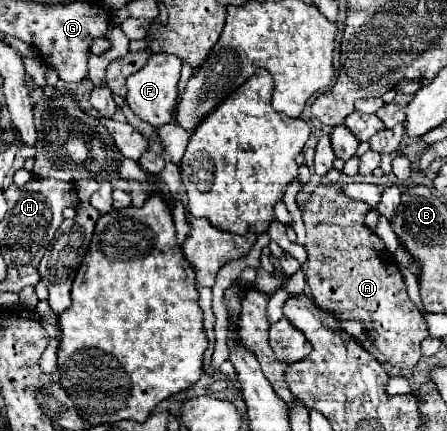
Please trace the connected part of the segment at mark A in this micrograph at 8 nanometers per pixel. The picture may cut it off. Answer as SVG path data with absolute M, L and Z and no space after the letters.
M318 185L314 193L310 193L308 201L302 205L302 219L306 225L306 251L308 251L308 269L306 269L306 281L312 291L312 297L316 303L340 319L362 319L366 323L366 331L370 339L378 345L378 349L386 355L414 355L416 349L406 343L422 343L424 337L428 337L426 319L418 311L418 307L410 301L406 293L406 285L402 281L402 275L396 267L396 261L390 253L386 253L384 243L364 225L364 217L370 211L370 205L364 201L350 199L342 185Z

